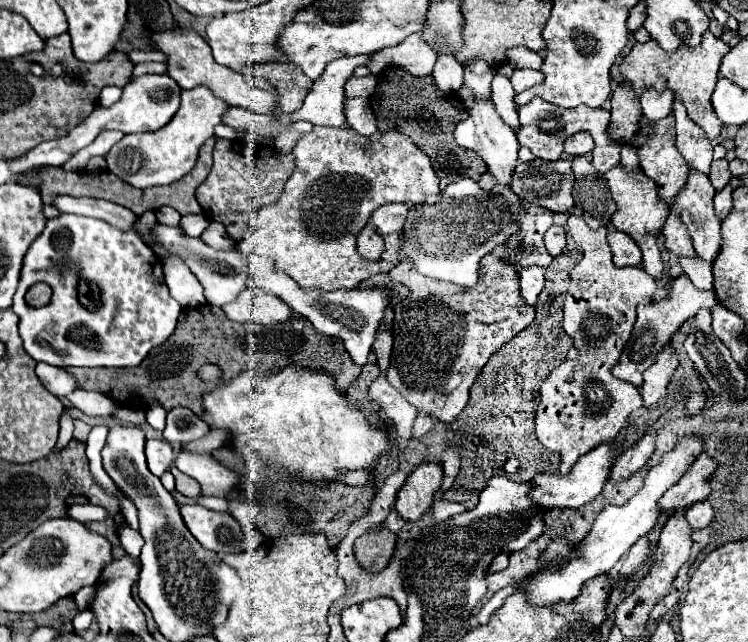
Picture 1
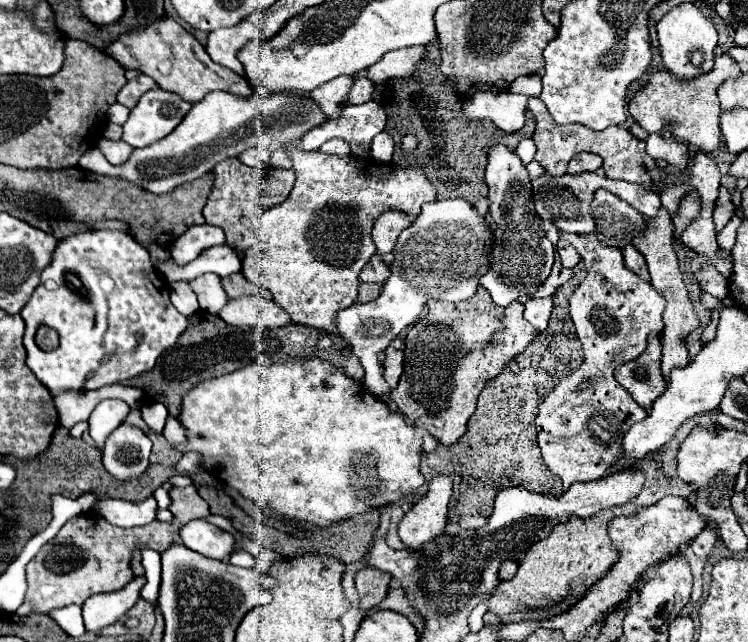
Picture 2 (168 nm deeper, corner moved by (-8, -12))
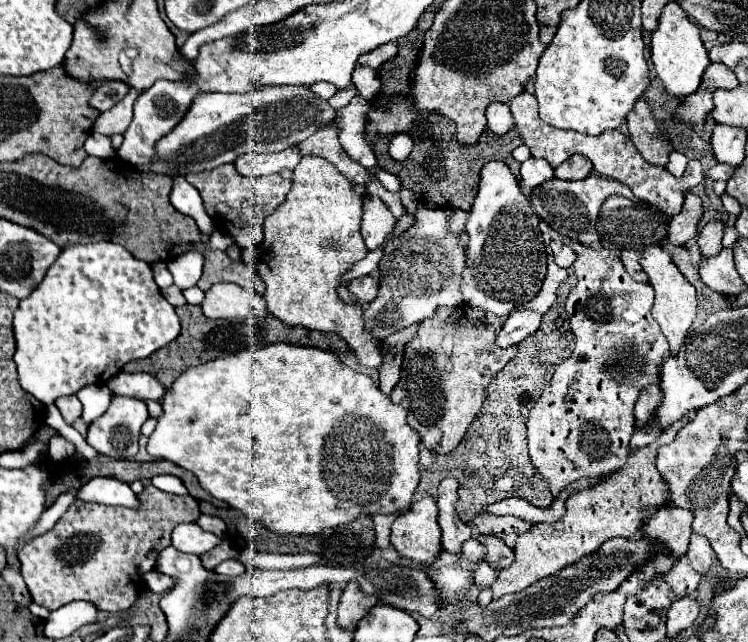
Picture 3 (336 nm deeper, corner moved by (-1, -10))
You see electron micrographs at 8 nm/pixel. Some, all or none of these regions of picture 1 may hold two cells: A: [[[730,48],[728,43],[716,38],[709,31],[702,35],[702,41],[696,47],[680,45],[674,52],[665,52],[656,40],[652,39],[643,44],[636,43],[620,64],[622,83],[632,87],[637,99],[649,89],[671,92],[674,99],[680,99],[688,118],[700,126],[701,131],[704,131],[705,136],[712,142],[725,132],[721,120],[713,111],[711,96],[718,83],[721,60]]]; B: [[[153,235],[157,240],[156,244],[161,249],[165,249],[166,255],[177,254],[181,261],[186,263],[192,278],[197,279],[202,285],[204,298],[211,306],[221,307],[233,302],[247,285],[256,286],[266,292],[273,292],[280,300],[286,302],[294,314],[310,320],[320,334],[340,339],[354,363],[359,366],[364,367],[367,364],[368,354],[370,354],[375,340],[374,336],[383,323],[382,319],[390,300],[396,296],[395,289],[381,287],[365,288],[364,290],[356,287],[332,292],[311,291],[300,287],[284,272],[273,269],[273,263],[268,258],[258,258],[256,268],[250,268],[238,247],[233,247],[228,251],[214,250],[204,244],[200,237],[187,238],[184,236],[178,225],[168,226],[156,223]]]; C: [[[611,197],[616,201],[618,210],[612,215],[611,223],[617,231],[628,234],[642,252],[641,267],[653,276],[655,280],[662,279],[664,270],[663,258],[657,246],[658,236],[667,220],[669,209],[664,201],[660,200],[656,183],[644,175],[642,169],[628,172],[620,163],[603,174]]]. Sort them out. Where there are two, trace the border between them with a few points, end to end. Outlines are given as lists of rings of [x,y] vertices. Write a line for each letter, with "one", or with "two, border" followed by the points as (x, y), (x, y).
A: one
B: one
C: one

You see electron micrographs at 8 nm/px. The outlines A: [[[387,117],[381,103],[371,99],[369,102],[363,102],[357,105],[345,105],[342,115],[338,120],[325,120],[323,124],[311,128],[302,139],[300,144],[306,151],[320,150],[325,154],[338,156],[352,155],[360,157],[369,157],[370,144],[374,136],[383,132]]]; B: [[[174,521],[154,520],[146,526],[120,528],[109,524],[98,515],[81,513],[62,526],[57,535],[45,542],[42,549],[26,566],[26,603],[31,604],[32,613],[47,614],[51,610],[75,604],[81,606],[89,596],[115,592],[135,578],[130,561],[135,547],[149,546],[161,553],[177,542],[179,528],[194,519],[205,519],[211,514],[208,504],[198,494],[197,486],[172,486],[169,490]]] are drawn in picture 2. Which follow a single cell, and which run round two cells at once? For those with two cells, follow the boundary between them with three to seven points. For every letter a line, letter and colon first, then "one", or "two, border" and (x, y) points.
A: two, border (319, 148), (328, 139), (341, 137), (348, 144), (350, 151)
B: one

